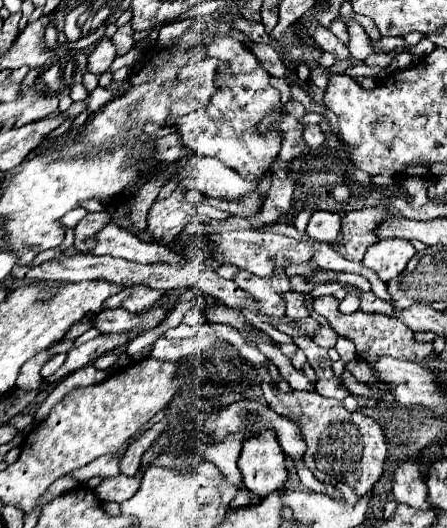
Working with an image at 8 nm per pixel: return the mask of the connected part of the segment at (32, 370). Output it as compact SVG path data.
M46 350L24 363L17 377L17 387L23 389L23 391L39 389L42 379L40 371L48 359L49 351Z

